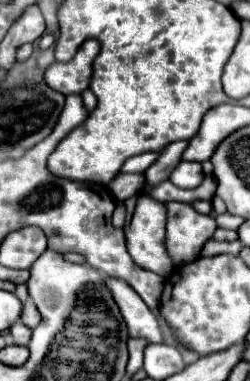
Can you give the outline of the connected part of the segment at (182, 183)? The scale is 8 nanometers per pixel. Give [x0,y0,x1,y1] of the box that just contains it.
[170,162,202,188]

